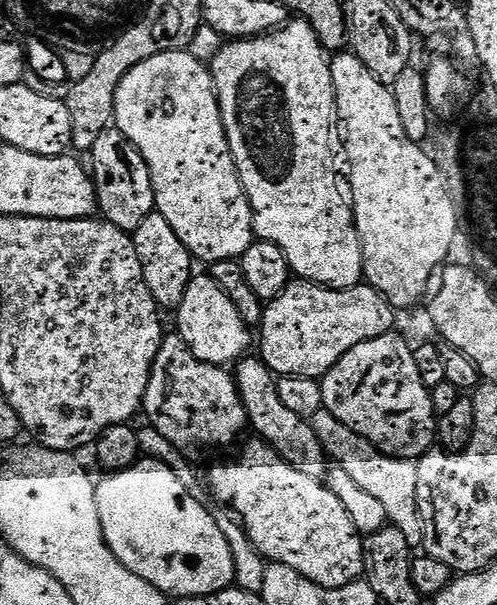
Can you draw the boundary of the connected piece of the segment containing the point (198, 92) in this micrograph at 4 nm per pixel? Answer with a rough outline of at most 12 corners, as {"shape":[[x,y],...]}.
{"shape":[[154,55],[118,87],[155,212],[193,258],[254,240],[212,71]]}

